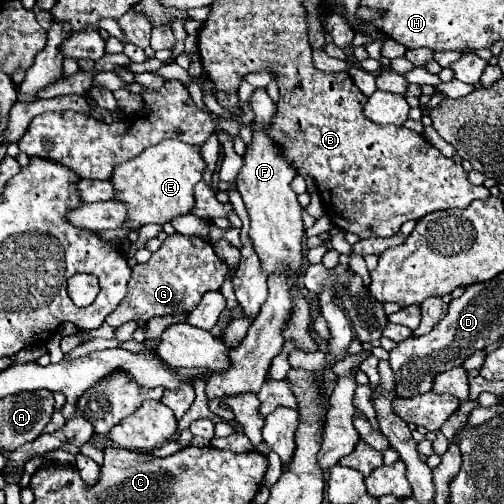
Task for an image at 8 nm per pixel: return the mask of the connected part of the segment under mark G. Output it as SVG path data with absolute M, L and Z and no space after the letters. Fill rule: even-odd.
M184 234L168 236L146 264L136 264L132 268L127 284L128 294L122 304L106 318L106 324L112 328L118 328L126 322L146 326L154 316L188 314L200 304L206 292L222 288L226 272L228 266L216 256L208 240Z

